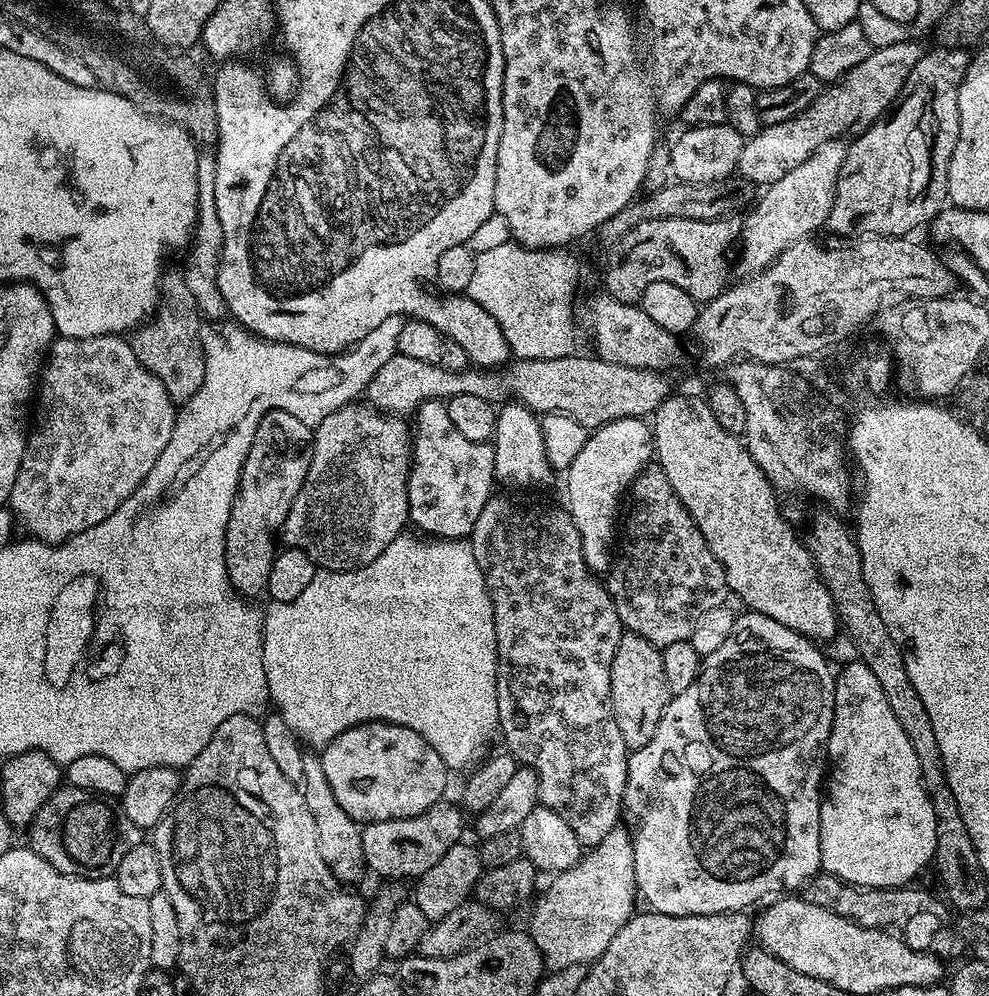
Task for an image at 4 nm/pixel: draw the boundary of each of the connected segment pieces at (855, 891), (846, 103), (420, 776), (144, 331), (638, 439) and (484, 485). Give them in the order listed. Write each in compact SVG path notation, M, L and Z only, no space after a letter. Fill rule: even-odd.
M821 870L804 885L802 899L814 906L822 906L822 910L842 914L842 918L850 918L850 922L858 922L858 926L891 930L910 947L919 952L931 952L945 962L951 961L951 956L963 957L966 945L954 916L952 920L953 909L941 897L940 901L938 897L916 887L867 888Z
M915 38L873 49L866 56L865 61L854 66L842 79L827 85L799 115L792 116L786 122L765 125L759 132L749 137L740 151L737 173L746 177L747 180L754 181L757 186L767 186L788 174L790 170L794 170L799 163L804 162L814 150L825 145L826 142L841 139L850 132L851 134L863 132L878 117L888 111L901 92L906 78L910 76L910 71L917 65L918 58L924 56L925 51L925 45L922 46Z
M371 720L368 724L359 724L334 738L319 753L322 770L326 770L326 782L338 798L338 806L358 822L373 820L401 820L425 812L430 806L445 799L444 791L448 788L450 770L438 758L438 750L422 738L422 734L413 728L388 724L384 720Z
M165 271L160 277L160 298L156 305L154 315L147 322L140 325L131 333L130 343L134 354L139 358L140 364L148 372L153 372L166 388L166 394L173 402L189 400L202 384L204 377L204 352L200 349L200 330L202 327L202 315L195 304L194 296L184 281L183 271Z
M641 417L616 419L595 429L588 437L581 453L574 458L574 462L566 470L566 492L568 501L566 506L574 518L574 526L578 526L578 534L582 538L582 554L586 558L586 566L597 574L607 573L612 567L614 559L614 544L612 539L618 536L618 520L616 524L616 510L620 506L622 496L629 491L634 477L638 475L644 465L651 461L654 454L651 425Z
M425 400L414 413L412 434L412 465L408 471L408 518L413 529L442 540L462 540L472 535L474 522L482 514L482 506L494 495L492 484L496 480L494 470L495 447L488 442L470 442L458 434L454 422L450 422L448 406L442 400Z

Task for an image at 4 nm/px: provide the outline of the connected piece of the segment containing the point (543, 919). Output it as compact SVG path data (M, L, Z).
M617 826L614 830L610 830L610 834L606 834L606 838L602 838L600 844L595 845L590 851L587 851L577 864L570 870L565 872L557 872L551 877L552 880L548 884L548 889L544 893L539 893L538 899L531 905L532 921L526 925L527 931L530 933L533 942L538 946L541 956L544 958L544 963L549 969L559 970L562 968L569 968L575 964L583 964L585 966L591 965L592 961L599 960L601 954L606 950L606 946L610 946L611 940L614 939L614 934L618 934L618 930L622 930L622 926L626 926L626 922L637 911L638 893L636 890L636 870L634 868L634 846L632 845L633 833L624 829L624 826Z

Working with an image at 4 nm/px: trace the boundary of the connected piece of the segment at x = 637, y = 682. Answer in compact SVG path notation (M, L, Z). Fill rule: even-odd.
M628 632L618 642L618 650L614 654L614 662L610 666L610 698L614 718L618 722L618 730L622 730L622 738L629 750L646 746L650 738L654 738L654 730L658 730L658 722L668 705L670 693L666 686L666 674L662 674L662 658L660 649L638 634Z

